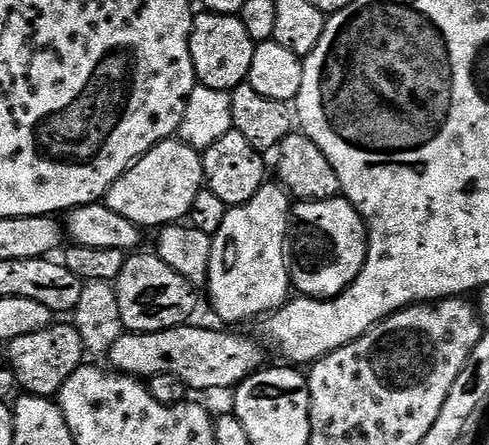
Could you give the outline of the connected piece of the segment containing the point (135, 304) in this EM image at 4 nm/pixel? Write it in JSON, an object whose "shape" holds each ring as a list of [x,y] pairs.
{"shape":[[[134,253],[127,258],[116,280],[119,317],[122,319],[123,328],[127,332],[133,333],[135,331],[167,331],[173,327],[187,326],[193,320],[190,318],[193,317],[194,306],[198,303],[197,297],[194,296],[197,295],[194,286],[188,281],[184,281],[184,277],[180,277],[180,273],[176,273],[176,269],[164,265],[164,261],[157,253],[138,254],[142,253]]]}

